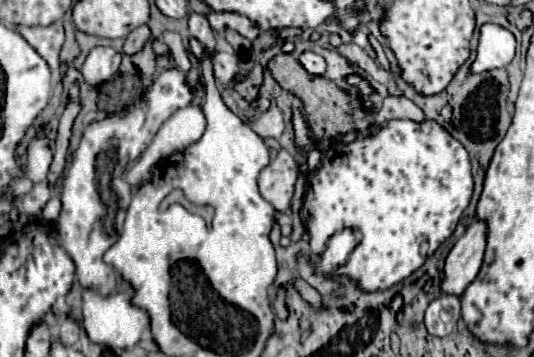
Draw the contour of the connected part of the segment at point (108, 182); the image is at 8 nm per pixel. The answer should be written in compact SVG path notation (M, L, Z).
M171 66L155 74L151 88L145 90L141 98L127 108L125 114L111 114L103 120L91 122L85 128L79 148L73 152L73 160L63 174L63 210L57 218L61 246L75 262L75 274L83 288L97 290L103 296L111 294L117 288L117 272L113 266L103 262L103 254L119 240L119 234L123 232L125 212L133 198L131 184L123 180L123 172L127 168L125 164L137 160L155 138L161 124L175 110L189 106L193 98L195 94L187 84L187 74L181 68Z

